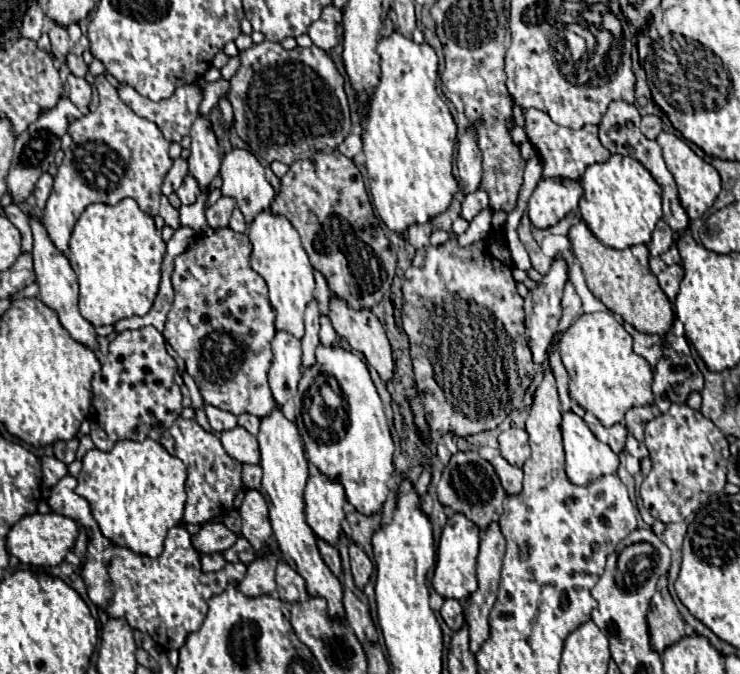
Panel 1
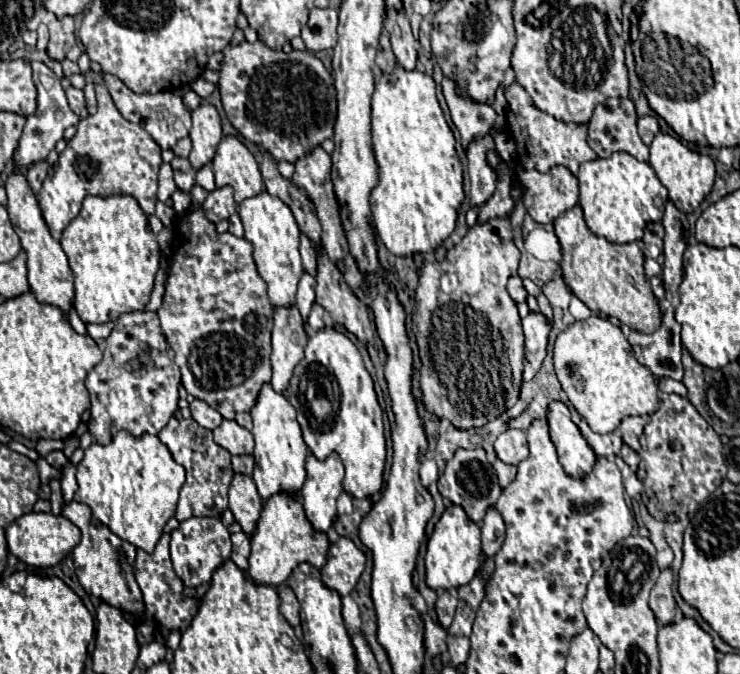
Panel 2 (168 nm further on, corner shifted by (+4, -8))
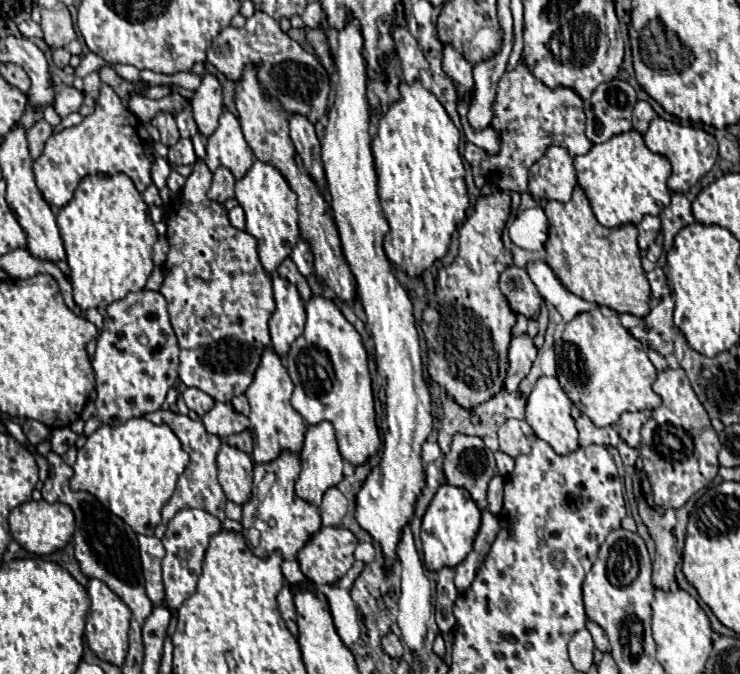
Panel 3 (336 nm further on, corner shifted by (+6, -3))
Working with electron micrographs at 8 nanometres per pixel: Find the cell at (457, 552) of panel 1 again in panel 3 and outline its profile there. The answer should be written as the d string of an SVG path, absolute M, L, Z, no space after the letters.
M448 483L440 485L428 511L422 517L422 551L424 551L424 565L430 571L440 571L442 567L456 567L460 559L472 551L472 539L480 527L480 509L474 499L462 487L452 487Z

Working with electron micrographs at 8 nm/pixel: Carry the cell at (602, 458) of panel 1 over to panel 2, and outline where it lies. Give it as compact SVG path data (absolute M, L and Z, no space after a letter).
M562 402L550 404L548 424L550 424L550 438L558 450L558 460L564 466L564 472L570 478L582 478L590 474L598 456L588 446L578 426L570 420L566 404Z

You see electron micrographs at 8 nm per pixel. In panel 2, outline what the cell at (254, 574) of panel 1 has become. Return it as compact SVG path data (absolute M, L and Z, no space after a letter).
M276 494L264 504L262 516L256 526L256 534L250 538L250 542L252 542L250 568L248 568L250 580L254 584L266 584L274 588L280 586L300 562L308 562L316 568L324 568L330 548L326 534L316 532L312 524L306 520L300 500L288 494Z

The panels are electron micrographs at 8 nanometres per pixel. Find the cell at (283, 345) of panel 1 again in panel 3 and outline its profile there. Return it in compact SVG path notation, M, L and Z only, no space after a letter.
M274 275L276 311L270 317L270 337L276 353L286 355L292 341L304 331L304 301L288 279Z

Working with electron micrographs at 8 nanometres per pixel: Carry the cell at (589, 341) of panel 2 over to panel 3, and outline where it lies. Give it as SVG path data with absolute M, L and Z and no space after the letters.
M598 309L576 315L572 321L564 325L562 337L556 343L556 369L558 381L572 403L590 417L596 427L614 425L624 411L654 411L660 407L660 397L652 391L652 383L656 381L656 367L646 355L644 345L634 339L628 329L622 327L618 315L604 317Z

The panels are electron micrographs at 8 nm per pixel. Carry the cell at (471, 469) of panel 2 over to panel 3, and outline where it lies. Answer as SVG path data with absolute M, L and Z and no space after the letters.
M458 433L450 453L444 457L444 475L450 485L464 487L482 507L488 483L496 475L496 461L480 437Z

